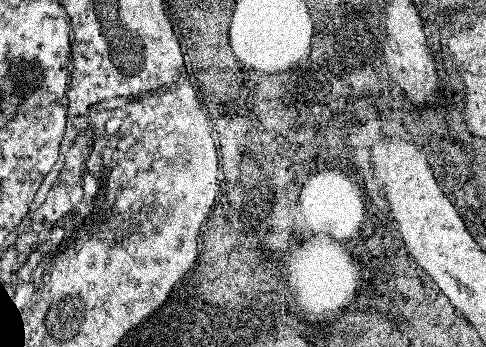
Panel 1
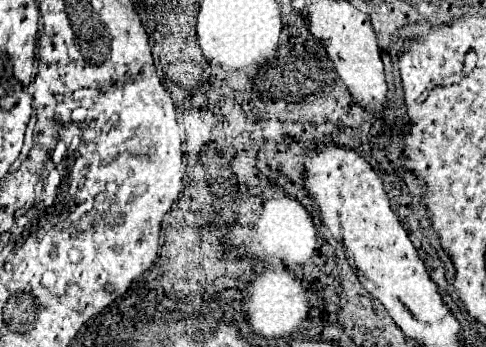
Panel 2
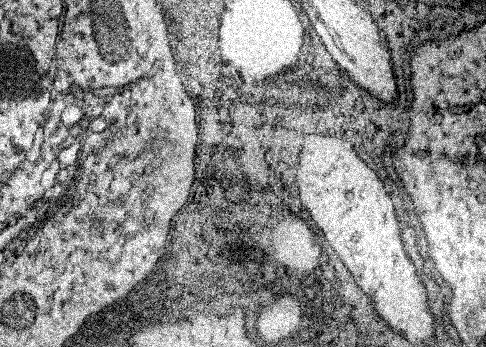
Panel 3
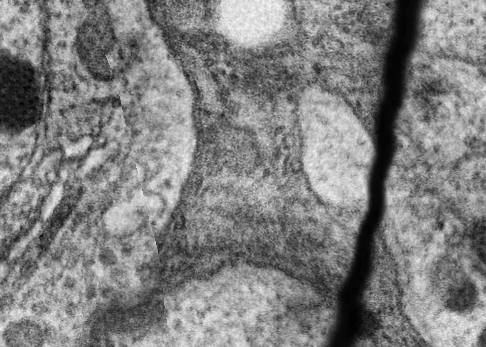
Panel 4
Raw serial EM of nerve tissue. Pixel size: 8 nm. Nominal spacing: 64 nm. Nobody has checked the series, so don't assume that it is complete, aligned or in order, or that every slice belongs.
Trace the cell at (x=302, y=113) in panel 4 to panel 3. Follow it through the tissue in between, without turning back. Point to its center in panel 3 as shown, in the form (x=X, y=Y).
(x=348, y=202)

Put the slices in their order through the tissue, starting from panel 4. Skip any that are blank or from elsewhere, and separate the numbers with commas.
4, 3, 2, 1

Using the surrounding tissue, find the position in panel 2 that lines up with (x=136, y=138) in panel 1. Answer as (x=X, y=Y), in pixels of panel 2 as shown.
(x=101, y=129)

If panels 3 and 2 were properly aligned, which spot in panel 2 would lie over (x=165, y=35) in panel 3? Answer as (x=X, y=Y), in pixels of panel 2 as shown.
(x=143, y=32)

